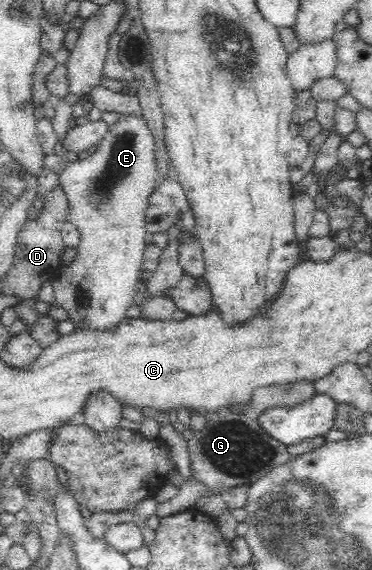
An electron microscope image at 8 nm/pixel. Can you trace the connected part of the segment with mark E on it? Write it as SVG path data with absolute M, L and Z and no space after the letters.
M122 116L99 143L99 150L82 160L65 163L59 173L62 187L69 204L69 221L77 226L80 240L76 256L68 265L63 265L57 276L51 280L56 305L68 313L73 328L108 332L114 330L126 318L128 308L134 305L137 295L136 284L141 280L140 269L146 244L145 212L150 195L157 184L156 163L154 163L154 141L143 116Z

